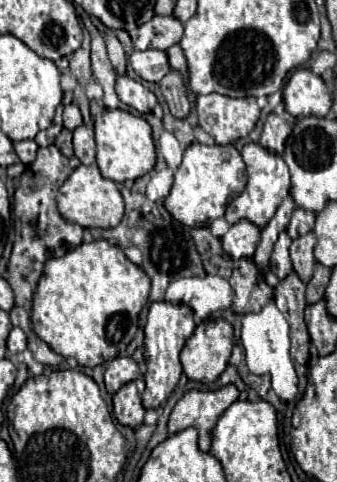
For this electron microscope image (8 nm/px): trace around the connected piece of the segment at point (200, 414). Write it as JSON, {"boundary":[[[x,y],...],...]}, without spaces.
{"boundary":[[[225,385],[217,391],[189,391],[185,393],[173,407],[169,415],[169,435],[179,433],[187,427],[195,427],[199,431],[199,449],[209,451],[211,447],[211,431],[223,411],[235,403],[239,391],[235,385]]]}

